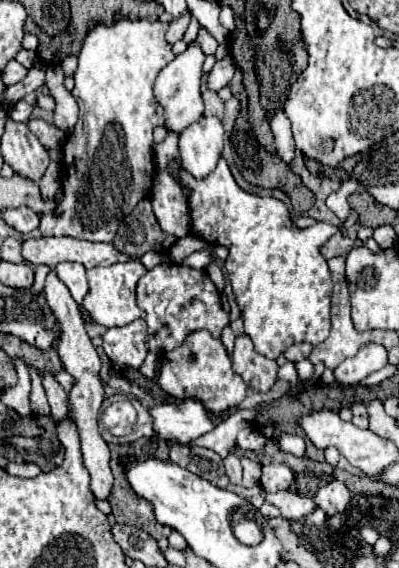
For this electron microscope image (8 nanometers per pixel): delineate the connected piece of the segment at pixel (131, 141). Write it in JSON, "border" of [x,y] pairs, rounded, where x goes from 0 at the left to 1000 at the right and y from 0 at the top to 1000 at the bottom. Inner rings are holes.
{"border":[[[301,33],[281,44],[266,44],[266,40],[241,40],[216,69],[211,69],[211,79],[201,86],[201,97],[195,97],[195,121],[185,129],[185,157],[180,157],[180,171],[190,174],[190,181],[201,185],[201,213],[190,217],[190,227],[175,234],[165,255],[155,259],[155,354],[145,357],[145,371],[140,379],[105,379],[100,382],[100,407],[110,417],[155,417],[155,414],[175,414],[175,417],[190,417],[190,421],[211,421],[211,424],[256,424],[256,428],[276,428],[291,414],[291,403],[296,396],[306,393],[306,386],[341,364],[346,354],[356,354],[361,347],[376,343],[376,329],[381,329],[381,312],[386,312],[386,287],[381,287],[381,227],[391,220],[411,220],[411,206],[406,206],[406,195],[401,195],[401,185],[396,178],[386,174],[381,167],[381,150],[386,150],[386,139],[391,132],[441,100],[431,93],[431,79],[411,69],[421,55],[421,40],[406,40],[406,37],[371,37],[371,33]]]}

